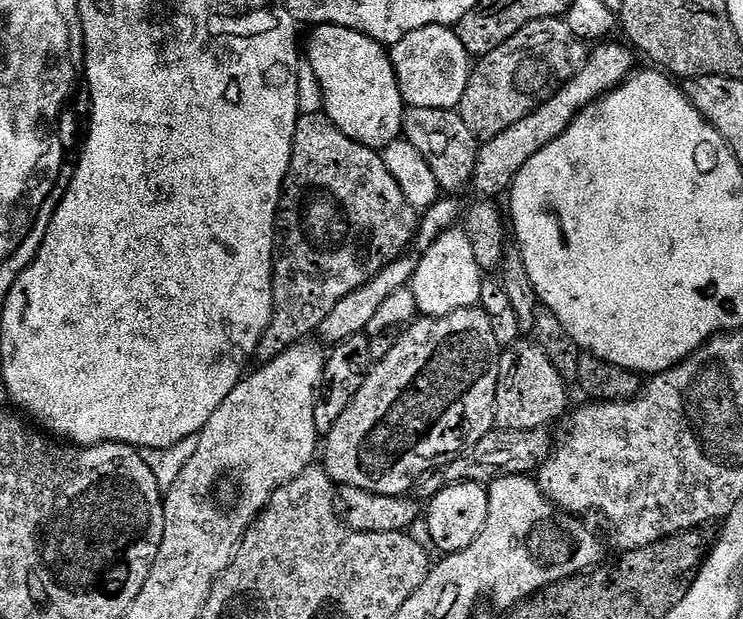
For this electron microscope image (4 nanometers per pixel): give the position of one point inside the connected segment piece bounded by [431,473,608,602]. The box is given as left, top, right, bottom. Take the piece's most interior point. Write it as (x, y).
(521, 550)

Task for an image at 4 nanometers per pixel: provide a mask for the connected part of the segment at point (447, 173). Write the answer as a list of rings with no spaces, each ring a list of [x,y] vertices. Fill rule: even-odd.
[[[418,107],[410,108],[405,113],[402,134],[407,143],[422,154],[423,160],[430,166],[431,173],[434,174],[441,191],[450,196],[458,196],[461,195],[460,192],[462,190],[466,188],[468,190],[471,187],[477,164],[480,141],[472,134],[466,122],[462,120],[459,111]],[[452,144],[460,144],[460,148],[468,148],[468,152],[456,152],[456,148],[452,148]],[[448,148],[452,148],[452,152],[448,152]],[[428,152],[436,152],[436,156],[428,156]]]

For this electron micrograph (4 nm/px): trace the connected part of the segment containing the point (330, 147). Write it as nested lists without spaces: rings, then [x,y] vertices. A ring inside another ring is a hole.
[[[301,115],[296,123],[292,161],[284,181],[287,194],[281,195],[280,205],[276,208],[298,208],[286,212],[302,214],[276,214],[276,250],[272,261],[273,314],[262,339],[262,352],[268,358],[283,352],[286,346],[311,337],[311,332],[323,325],[337,302],[370,282],[390,262],[404,255],[418,227],[417,213],[408,204],[398,182],[394,182],[390,170],[385,169],[383,155],[377,149],[359,144],[357,140],[339,132],[327,115],[319,115]],[[382,204],[386,210],[386,220],[394,222],[382,222]]]

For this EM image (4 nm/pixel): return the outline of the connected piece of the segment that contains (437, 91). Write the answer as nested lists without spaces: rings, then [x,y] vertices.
[[[431,24],[414,30],[412,40],[403,37],[402,41],[400,72],[404,72],[404,84],[412,80],[408,88],[416,88],[416,96],[420,96],[420,100],[428,100],[428,92],[432,92],[432,100],[456,100],[460,104],[467,88],[470,53],[457,33],[451,27]]]

